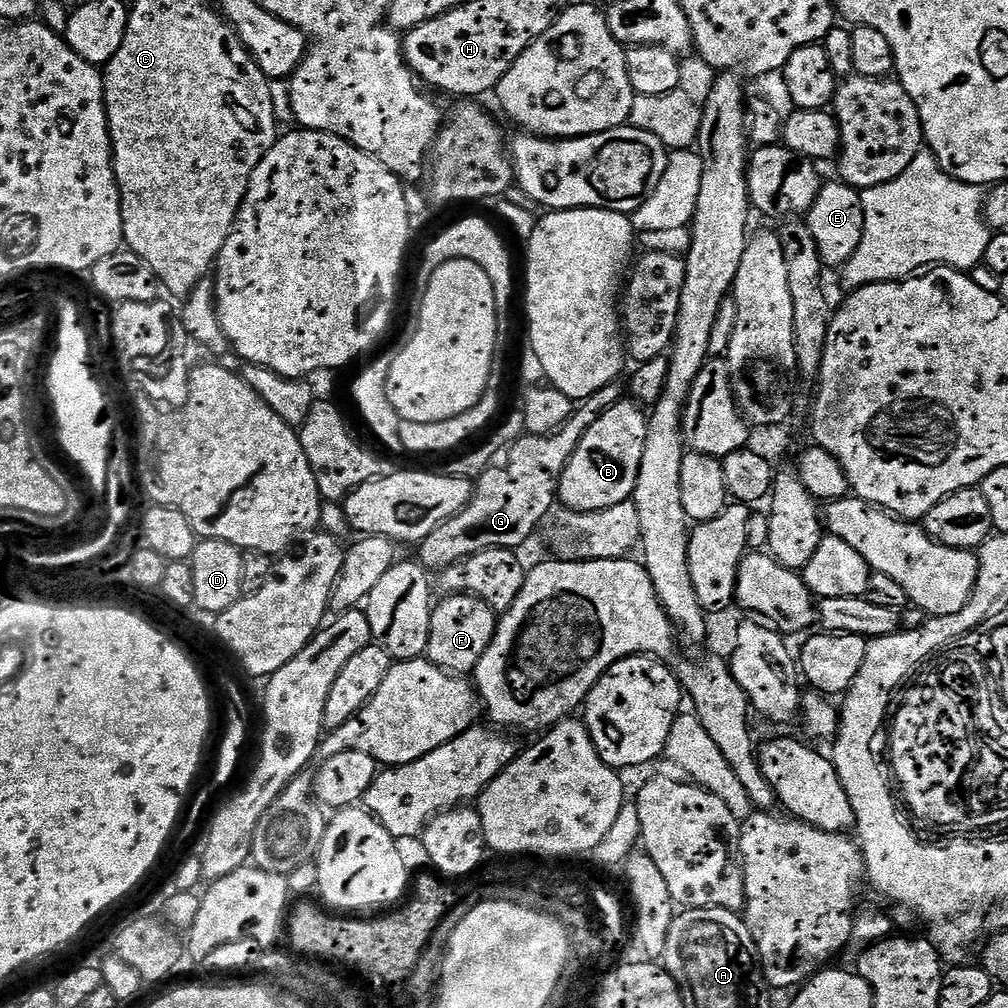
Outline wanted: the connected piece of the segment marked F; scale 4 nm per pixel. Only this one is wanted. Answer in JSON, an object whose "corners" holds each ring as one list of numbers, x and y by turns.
{"corners":[[448,594,432,609,430,638,426,659,444,672,453,674,475,673,482,654,490,646,496,633,498,614,484,600,467,594]]}

